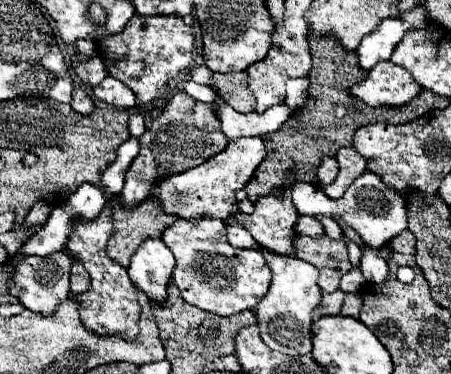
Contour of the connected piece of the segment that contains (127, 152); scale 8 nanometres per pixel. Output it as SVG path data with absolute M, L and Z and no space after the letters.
M129 138L127 142L123 142L123 144L117 148L117 158L115 158L115 162L113 162L109 168L113 168L113 174L115 174L119 180L117 180L117 186L115 186L113 190L107 190L107 192L119 194L119 192L123 190L125 174L127 174L133 158L135 158L137 154L139 154L139 142L137 142L137 138Z

